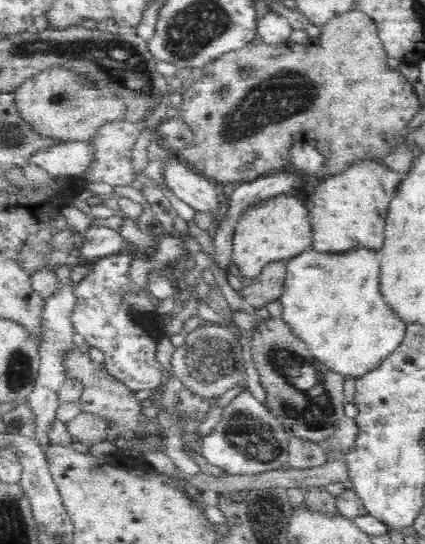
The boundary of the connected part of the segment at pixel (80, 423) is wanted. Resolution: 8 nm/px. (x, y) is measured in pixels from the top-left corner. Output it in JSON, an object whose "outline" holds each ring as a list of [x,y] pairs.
{"outline":[[[85,410],[76,414],[72,420],[66,422],[71,440],[81,442],[90,447],[106,439],[106,423],[100,415],[95,415]]]}

